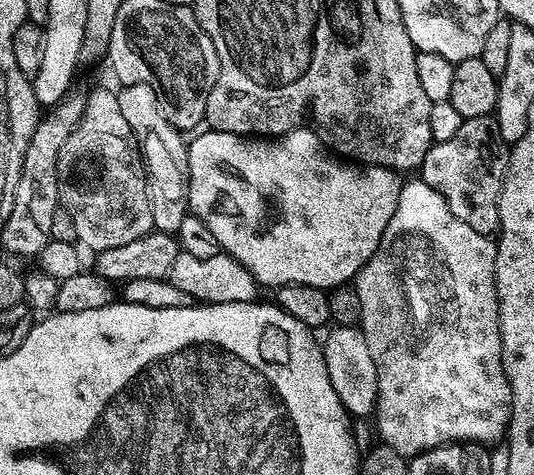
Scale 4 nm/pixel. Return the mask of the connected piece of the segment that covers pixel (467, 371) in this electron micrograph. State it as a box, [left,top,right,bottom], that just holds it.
[353,177,511,457]

